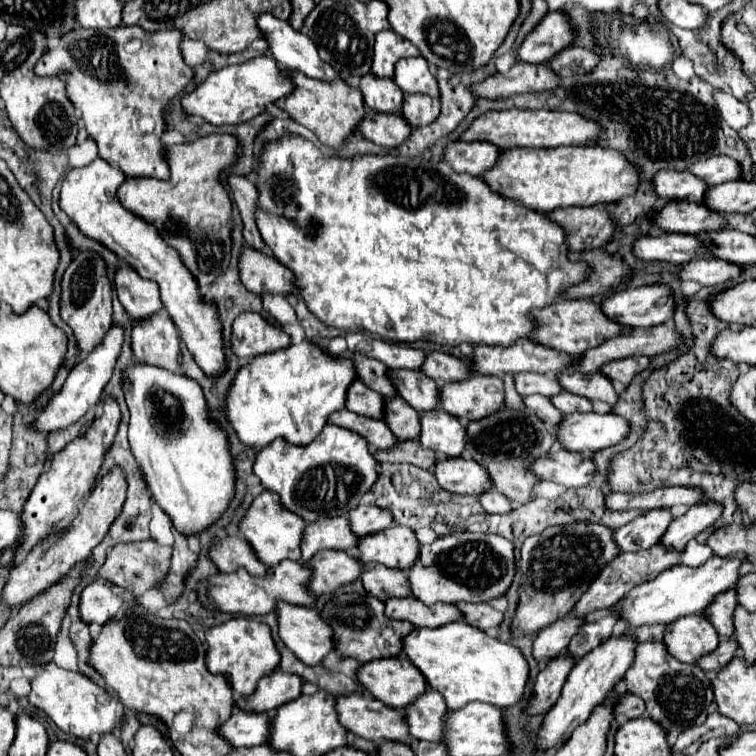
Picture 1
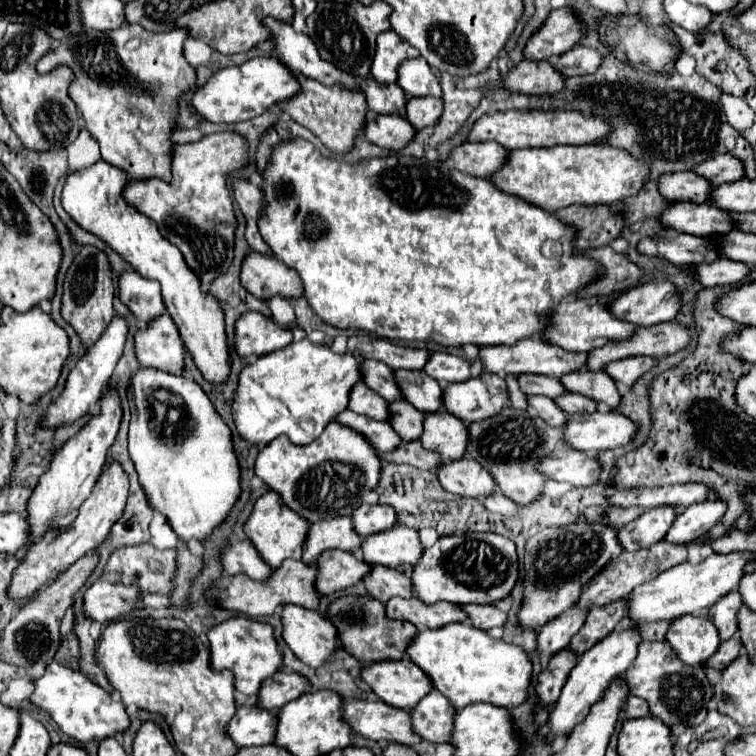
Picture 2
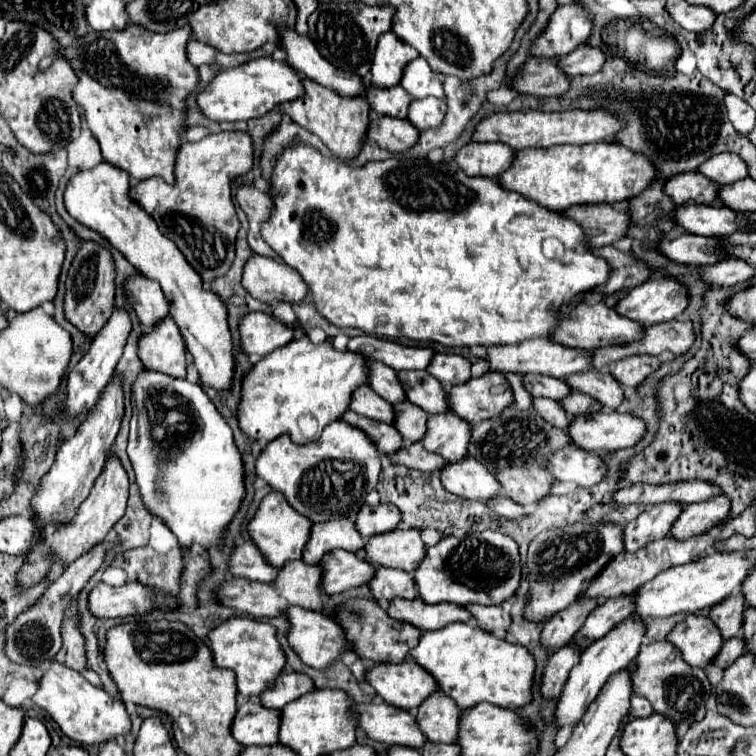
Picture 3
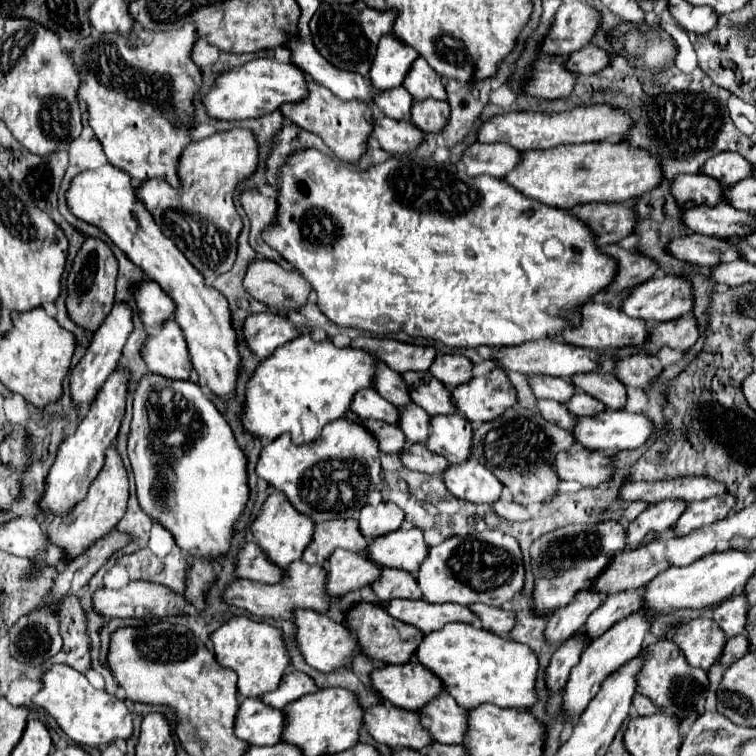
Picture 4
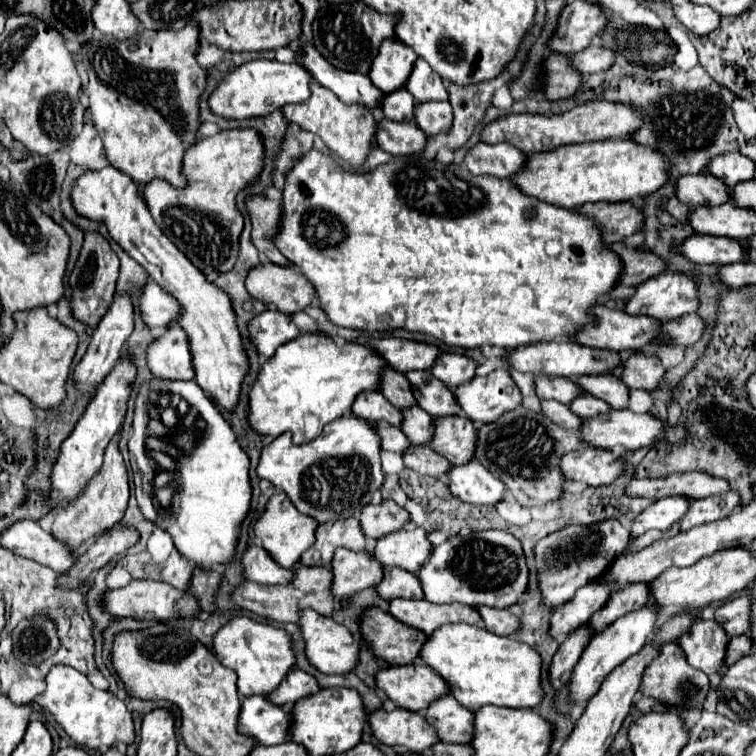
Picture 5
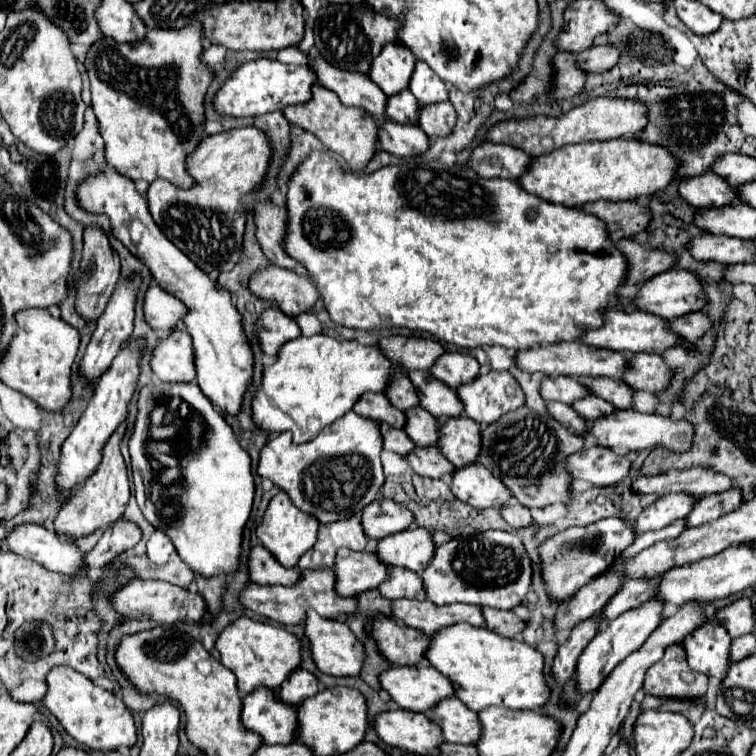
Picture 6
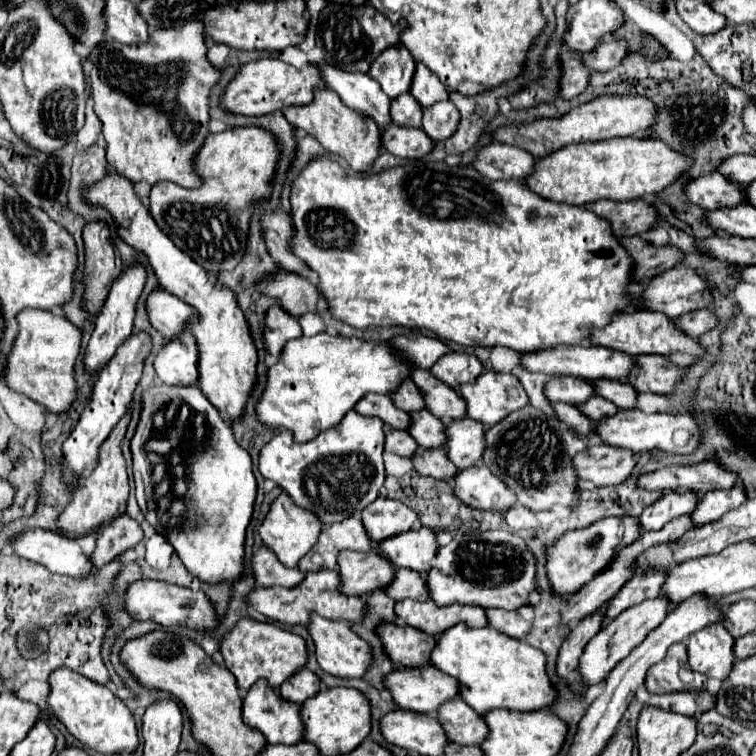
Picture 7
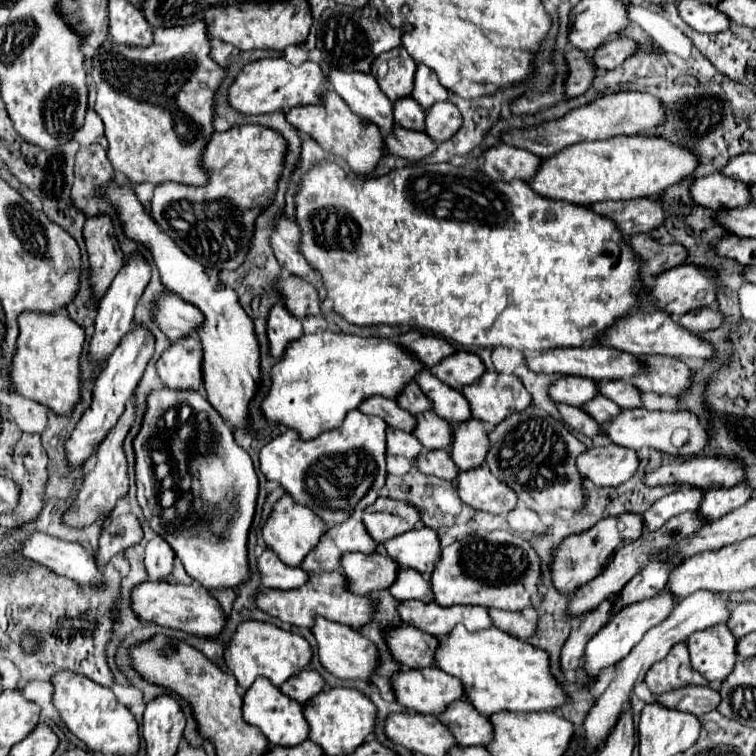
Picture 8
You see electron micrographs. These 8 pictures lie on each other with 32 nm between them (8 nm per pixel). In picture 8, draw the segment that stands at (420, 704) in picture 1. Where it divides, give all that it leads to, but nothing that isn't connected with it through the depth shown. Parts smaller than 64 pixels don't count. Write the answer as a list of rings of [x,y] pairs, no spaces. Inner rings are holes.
[[[466,700],[452,702],[438,718],[452,730],[462,746],[488,746],[494,740],[490,718],[478,714],[478,710]]]

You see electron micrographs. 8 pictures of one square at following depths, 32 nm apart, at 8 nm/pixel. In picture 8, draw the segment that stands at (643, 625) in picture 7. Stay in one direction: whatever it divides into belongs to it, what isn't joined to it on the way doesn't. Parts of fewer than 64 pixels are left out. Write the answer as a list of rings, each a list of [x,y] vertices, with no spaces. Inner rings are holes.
[[[662,590],[660,594],[652,596],[652,598],[644,598],[642,602],[634,602],[634,604],[628,604],[624,606],[616,616],[610,618],[610,622],[588,642],[586,646],[586,660],[584,660],[584,666],[586,666],[586,672],[588,676],[596,678],[598,672],[604,668],[604,666],[610,666],[618,660],[622,660],[640,640],[642,636],[646,634],[646,630],[650,630],[652,626],[660,624],[674,608],[676,608],[678,600],[676,596],[670,592],[670,590]]]

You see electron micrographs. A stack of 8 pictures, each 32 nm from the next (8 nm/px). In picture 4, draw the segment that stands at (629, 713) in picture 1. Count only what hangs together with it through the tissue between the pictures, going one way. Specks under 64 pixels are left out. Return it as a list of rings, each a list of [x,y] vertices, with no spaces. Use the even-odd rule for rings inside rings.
[[[636,696],[636,698],[632,700],[632,706],[634,706],[634,712],[640,714],[640,716],[646,716],[646,714],[652,714],[652,712],[658,710],[658,708],[654,706],[654,702],[652,702],[650,698],[646,698],[646,696]]]

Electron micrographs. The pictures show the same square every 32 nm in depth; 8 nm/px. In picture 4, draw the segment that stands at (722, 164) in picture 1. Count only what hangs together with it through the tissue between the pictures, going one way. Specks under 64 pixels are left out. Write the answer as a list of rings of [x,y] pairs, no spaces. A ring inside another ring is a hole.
[[[726,152],[726,154],[716,154],[714,158],[710,158],[710,162],[706,162],[702,172],[716,178],[718,182],[722,182],[722,186],[730,188],[736,182],[752,176],[752,164],[746,158],[742,158],[740,154]]]

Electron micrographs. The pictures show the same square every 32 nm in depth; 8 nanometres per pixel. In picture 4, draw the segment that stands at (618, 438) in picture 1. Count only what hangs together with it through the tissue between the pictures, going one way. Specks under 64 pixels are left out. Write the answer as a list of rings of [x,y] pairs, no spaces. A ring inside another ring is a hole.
[[[608,410],[606,414],[596,414],[594,418],[578,418],[574,436],[578,442],[590,450],[602,450],[604,454],[618,454],[622,450],[634,450],[644,446],[650,436],[656,432],[656,426],[644,414],[632,414],[626,410]]]

